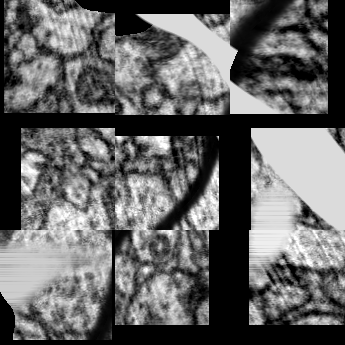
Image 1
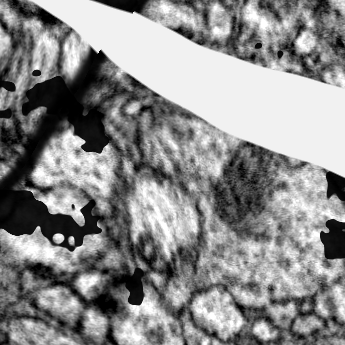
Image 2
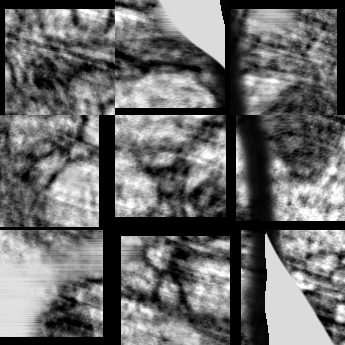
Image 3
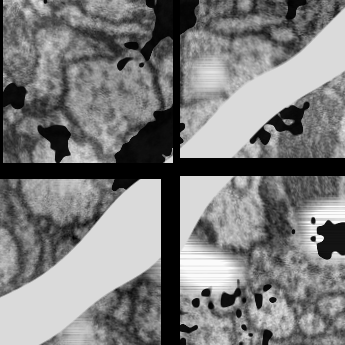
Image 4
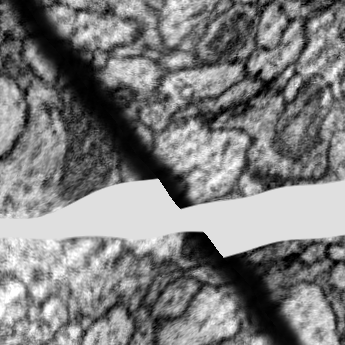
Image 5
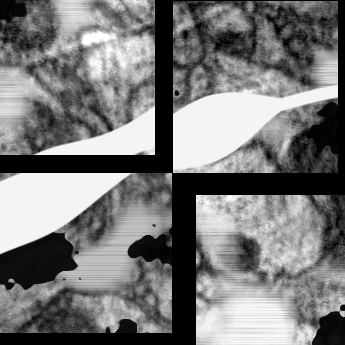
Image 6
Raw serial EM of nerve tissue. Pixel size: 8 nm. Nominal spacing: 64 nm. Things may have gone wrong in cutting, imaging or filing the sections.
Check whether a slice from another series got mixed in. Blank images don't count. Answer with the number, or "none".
none

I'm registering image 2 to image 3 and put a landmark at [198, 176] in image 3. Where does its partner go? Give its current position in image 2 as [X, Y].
[136, 226]

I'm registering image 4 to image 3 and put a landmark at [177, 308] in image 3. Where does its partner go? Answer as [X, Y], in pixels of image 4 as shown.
[126, 330]

